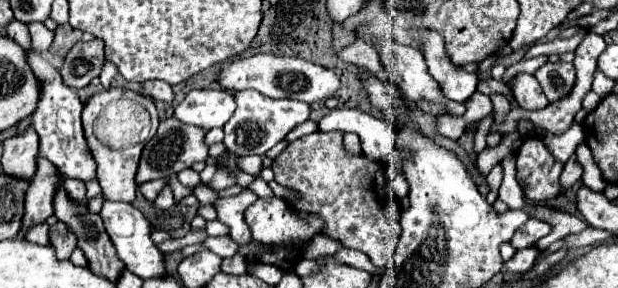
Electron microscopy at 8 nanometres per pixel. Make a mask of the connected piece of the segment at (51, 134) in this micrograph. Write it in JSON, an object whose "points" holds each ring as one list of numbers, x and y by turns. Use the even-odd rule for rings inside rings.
{"points":[[30,49,28,51,28,63,36,77,42,79,42,97,38,101,38,107,32,117,32,125,40,137,40,155,54,163,58,171,64,177,76,177,82,181,90,181,96,177,96,163,92,159,92,153,86,145,84,131,82,131,82,103,78,99,78,93,62,83,60,73,54,65,50,65,42,53]]}

